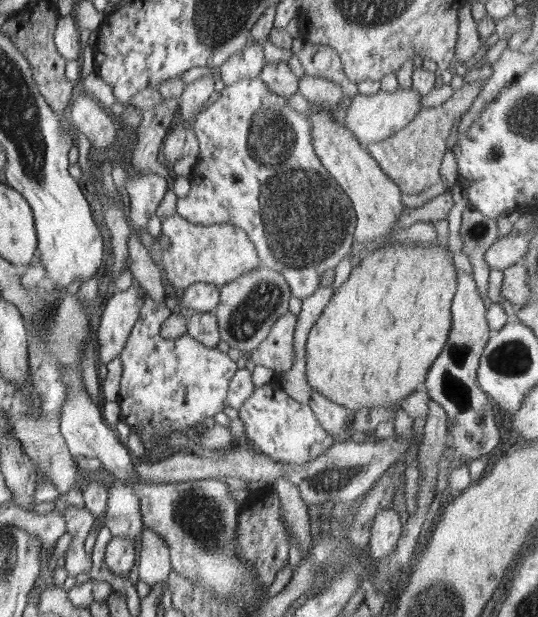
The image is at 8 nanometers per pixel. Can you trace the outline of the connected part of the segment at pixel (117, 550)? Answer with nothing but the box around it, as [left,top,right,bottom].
[105,537,138,577]

